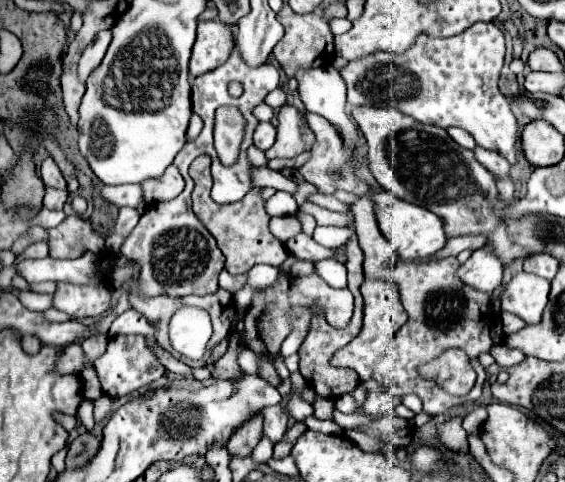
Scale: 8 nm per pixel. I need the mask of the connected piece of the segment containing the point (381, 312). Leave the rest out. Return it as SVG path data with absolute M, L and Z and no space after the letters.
M367 278L361 284L361 294L365 302L365 318L363 318L363 330L357 338L353 338L347 346L339 348L331 360L339 360L341 368L351 368L359 374L361 382L371 378L371 366L379 360L379 356L385 356L387 350L391 350L395 334L401 328L401 324L407 322L407 314L399 302L399 290L393 282L387 280L371 280Z

